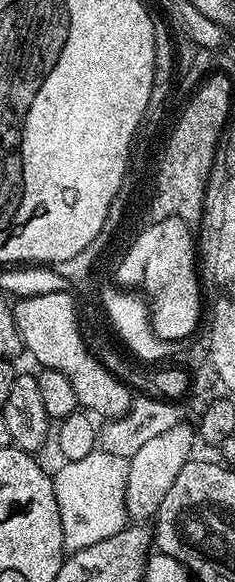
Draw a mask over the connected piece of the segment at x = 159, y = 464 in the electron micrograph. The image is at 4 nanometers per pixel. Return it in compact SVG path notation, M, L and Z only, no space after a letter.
M180 421L172 425L165 433L159 433L152 437L147 443L129 459L128 485L126 486L126 513L134 521L150 521L157 516L160 509L160 501L172 489L176 482L176 476L184 465L192 458L194 443L196 444L196 431L186 421Z

